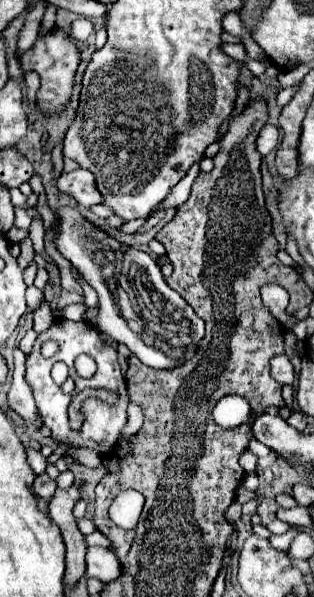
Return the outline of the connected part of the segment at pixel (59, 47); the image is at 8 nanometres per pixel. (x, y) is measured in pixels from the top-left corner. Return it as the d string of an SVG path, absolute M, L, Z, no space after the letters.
M54 28L46 34L38 36L34 46L18 56L18 62L20 62L22 72L36 70L40 76L40 90L36 96L38 108L44 110L46 114L62 112L66 108L66 104L70 102L70 94L74 88L74 76L76 76L76 70L80 64L80 50L76 46L76 40L70 38L64 30Z

